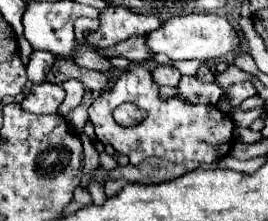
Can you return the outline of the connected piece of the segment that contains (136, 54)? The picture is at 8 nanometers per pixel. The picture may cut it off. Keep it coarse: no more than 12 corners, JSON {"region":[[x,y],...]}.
{"region":[[146,36],[130,38],[114,48],[114,56],[130,62],[154,58],[144,44]]}

